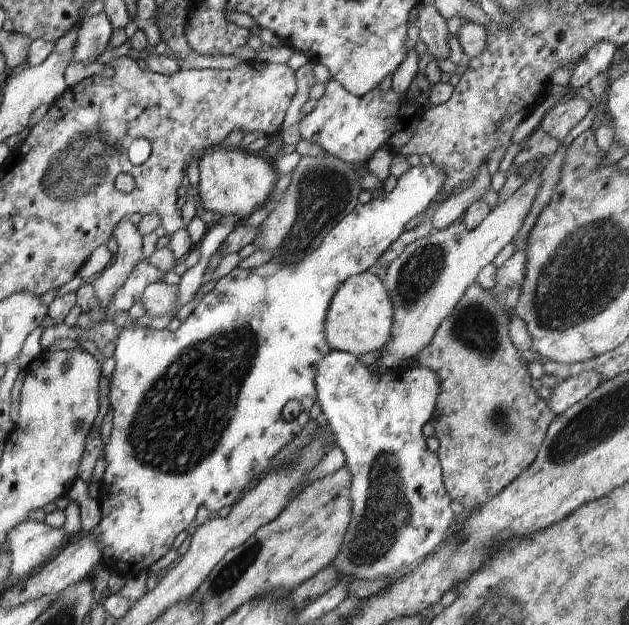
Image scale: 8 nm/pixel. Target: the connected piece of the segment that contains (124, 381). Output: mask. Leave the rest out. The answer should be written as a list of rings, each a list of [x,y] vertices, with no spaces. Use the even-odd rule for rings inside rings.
[[[435,164],[411,166],[399,177],[392,192],[385,193],[385,196],[379,200],[372,199],[367,204],[358,203],[353,211],[325,236],[321,246],[311,252],[305,260],[301,260],[298,264],[291,264],[291,266],[270,261],[254,270],[243,270],[239,267],[233,269],[230,274],[217,282],[211,292],[203,296],[203,300],[196,306],[197,308],[175,332],[170,332],[168,329],[151,330],[151,328],[135,324],[135,321],[130,319],[126,322],[119,334],[113,354],[115,370],[109,382],[109,400],[113,408],[113,430],[111,430],[109,442],[104,447],[105,456],[103,458],[107,462],[107,468],[103,472],[98,498],[101,522],[92,531],[97,534],[97,538],[101,542],[102,564],[111,574],[119,573],[122,578],[127,580],[137,577],[143,570],[149,572],[153,564],[172,550],[175,538],[184,530],[191,530],[191,524],[193,524],[200,506],[204,506],[211,514],[211,512],[220,511],[225,506],[235,505],[240,500],[241,490],[244,490],[249,482],[261,478],[263,470],[271,464],[273,458],[277,456],[277,452],[281,448],[285,448],[289,440],[293,440],[297,434],[301,434],[303,426],[310,420],[311,408],[317,400],[315,374],[317,374],[319,362],[331,351],[327,344],[327,338],[325,338],[325,318],[327,318],[329,306],[332,306],[333,296],[345,280],[369,271],[369,268],[377,263],[381,254],[403,234],[406,224],[412,218],[422,215],[431,206],[431,202],[441,194],[443,186],[445,186],[445,170],[441,170],[441,166],[435,166]],[[291,400],[300,402],[301,414],[289,422],[283,418],[282,411]]]

